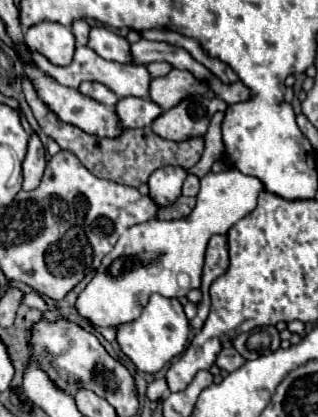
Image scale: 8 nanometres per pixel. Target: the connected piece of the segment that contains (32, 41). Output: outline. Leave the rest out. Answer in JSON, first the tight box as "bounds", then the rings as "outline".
{"bounds":[25,21,75,67],"outline":[[[43,21],[43,23],[31,25],[25,31],[25,43],[37,53],[45,55],[51,63],[57,63],[63,67],[71,63],[75,53],[75,37],[71,29],[61,23]]]}

